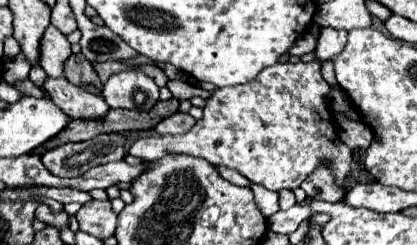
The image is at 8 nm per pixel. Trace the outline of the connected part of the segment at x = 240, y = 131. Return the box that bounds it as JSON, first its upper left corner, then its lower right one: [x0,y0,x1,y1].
[129,61,353,191]

